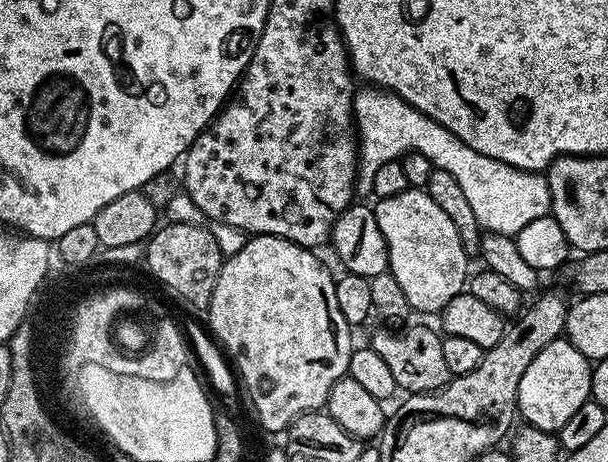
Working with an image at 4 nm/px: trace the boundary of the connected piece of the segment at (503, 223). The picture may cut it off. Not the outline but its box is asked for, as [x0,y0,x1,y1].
[354,84,551,236]

